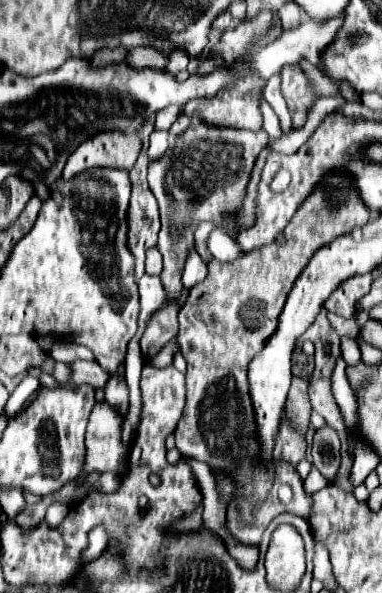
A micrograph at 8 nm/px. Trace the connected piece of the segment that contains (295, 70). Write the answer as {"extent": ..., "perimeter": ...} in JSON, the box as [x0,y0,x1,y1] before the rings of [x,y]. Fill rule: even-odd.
{"extent":[281,65,319,129],"perimeter":[[[285,65],[281,69],[281,93],[289,105],[289,113],[295,129],[303,127],[307,121],[307,113],[319,95],[307,83],[307,77],[301,65]]]}

